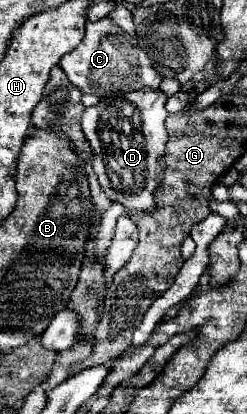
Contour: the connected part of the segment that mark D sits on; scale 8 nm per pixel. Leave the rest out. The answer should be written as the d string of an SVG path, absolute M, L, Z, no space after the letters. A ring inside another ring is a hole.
M137 90L125 94L111 94L107 98L101 98L97 106L87 108L81 118L81 130L95 154L93 170L99 178L99 184L107 194L107 198L111 202L119 202L127 210L127 214L139 214L139 212L151 214L155 210L155 190L163 182L165 144L169 140L165 130L165 118L167 118L165 102L167 96L161 90L141 90L141 92Z

